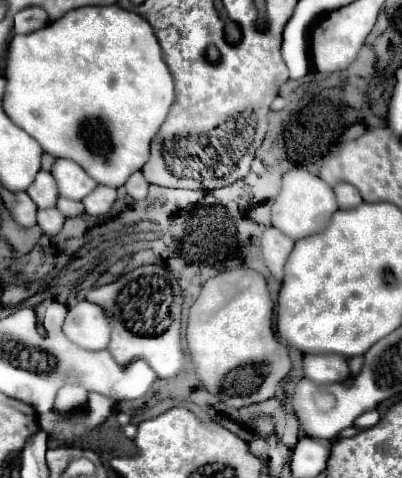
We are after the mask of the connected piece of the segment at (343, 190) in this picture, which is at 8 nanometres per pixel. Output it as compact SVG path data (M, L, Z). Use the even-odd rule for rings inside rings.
M339 183L339 185L335 185L335 187L333 187L333 193L335 193L335 197L337 197L339 209L353 209L353 207L357 207L357 205L363 203L359 191L357 191L353 185L349 185L349 183Z

